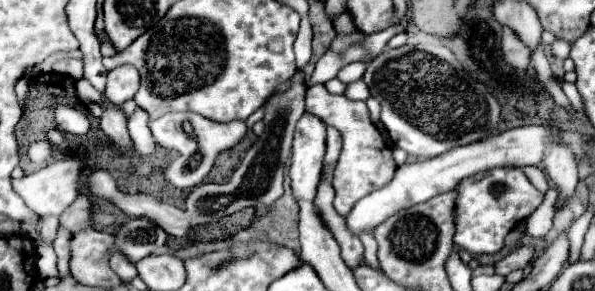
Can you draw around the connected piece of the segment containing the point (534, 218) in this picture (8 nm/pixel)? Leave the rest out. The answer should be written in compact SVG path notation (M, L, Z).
M551 186L549 192L547 192L547 196L545 196L545 200L543 200L543 204L539 206L539 210L533 212L525 220L525 224L527 224L527 232L525 234L527 236L531 236L531 238L543 238L551 230L553 216L555 216L555 198L557 198L557 192Z

